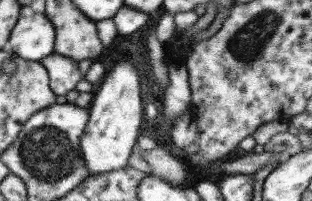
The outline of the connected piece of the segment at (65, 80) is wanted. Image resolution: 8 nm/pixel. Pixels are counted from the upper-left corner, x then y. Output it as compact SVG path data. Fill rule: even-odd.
M52 52L39 61L47 71L49 87L54 96L65 96L83 79L77 61Z

